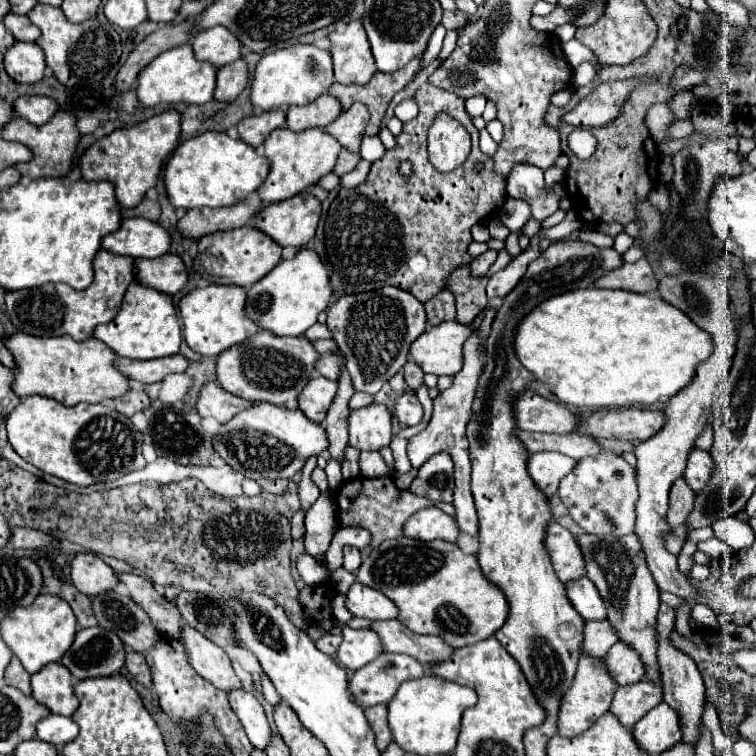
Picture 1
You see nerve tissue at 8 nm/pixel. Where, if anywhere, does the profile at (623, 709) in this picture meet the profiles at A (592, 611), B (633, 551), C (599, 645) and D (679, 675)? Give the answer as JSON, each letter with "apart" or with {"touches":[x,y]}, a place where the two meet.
{"A":"apart","B":{"touches":[652,682]},"C":"apart","D":{"touches":[662,692]}}

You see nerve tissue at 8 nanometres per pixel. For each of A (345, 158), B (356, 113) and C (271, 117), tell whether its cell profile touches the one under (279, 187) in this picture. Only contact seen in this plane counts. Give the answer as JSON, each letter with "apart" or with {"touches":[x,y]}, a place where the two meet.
{"A":{"touches":[336,160]},"B":{"touches":[333,137]},"C":{"touches":[271,132]}}

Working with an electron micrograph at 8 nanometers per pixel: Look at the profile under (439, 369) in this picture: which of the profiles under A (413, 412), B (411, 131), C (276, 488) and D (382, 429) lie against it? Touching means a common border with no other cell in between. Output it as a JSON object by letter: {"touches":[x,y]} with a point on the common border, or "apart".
{"A":"apart","B":{"touches":[461,322]},"C":"apart","D":"apart"}

